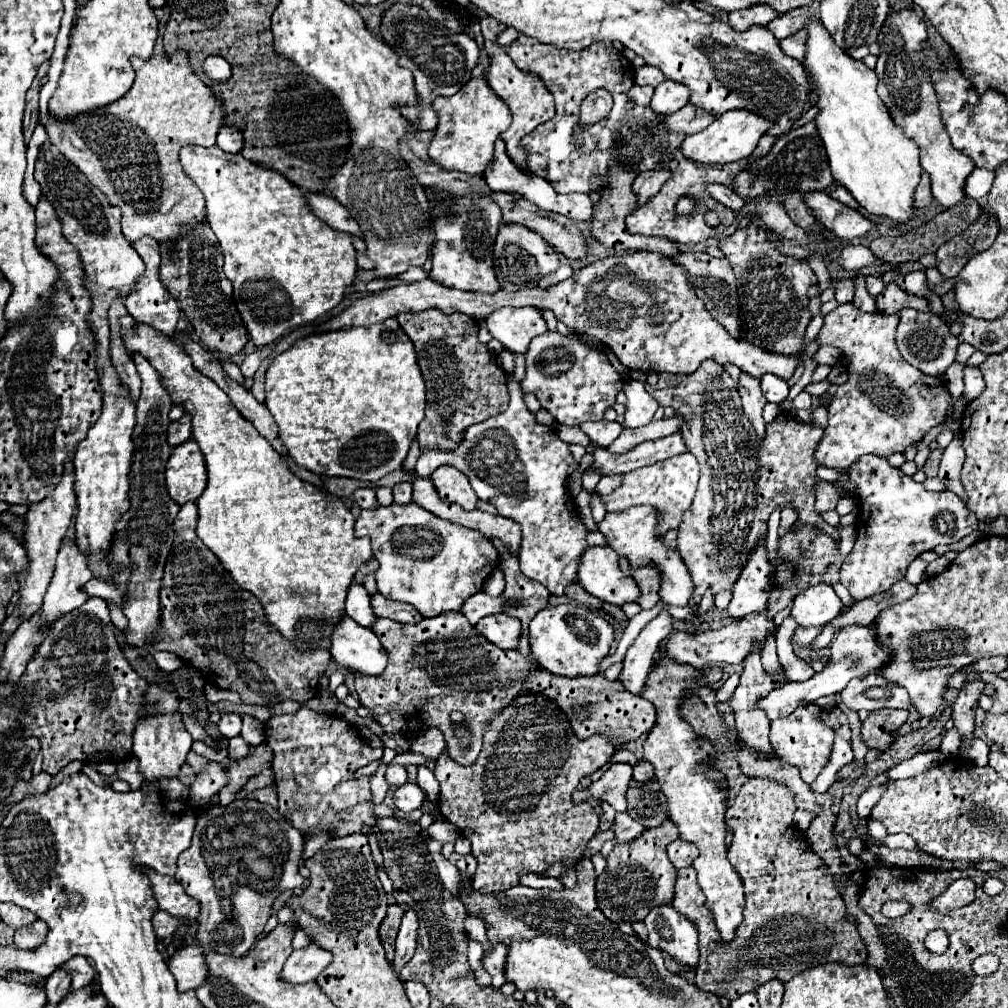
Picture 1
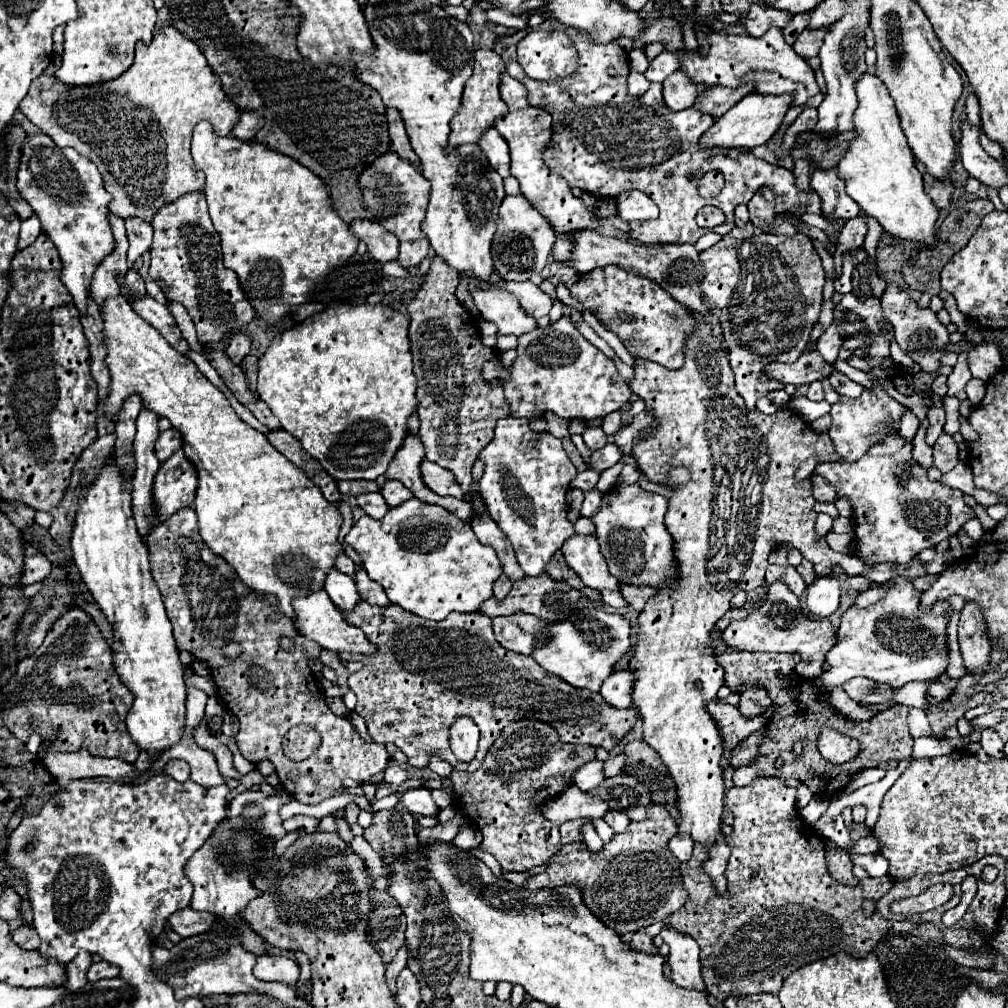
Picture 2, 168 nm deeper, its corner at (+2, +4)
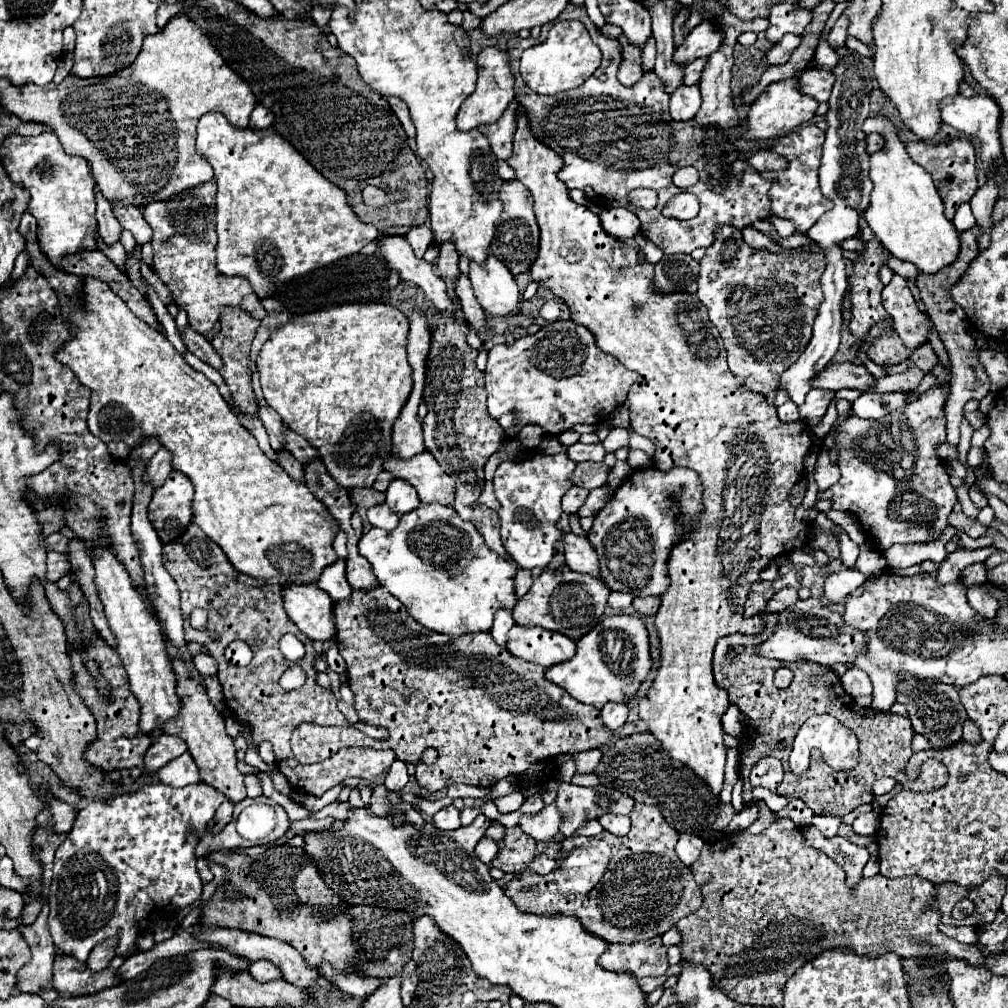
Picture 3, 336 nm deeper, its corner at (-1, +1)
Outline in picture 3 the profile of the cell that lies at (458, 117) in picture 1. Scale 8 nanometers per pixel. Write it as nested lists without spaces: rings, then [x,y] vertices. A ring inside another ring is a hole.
[[[484,48],[476,56],[476,64],[478,64],[476,90],[468,96],[468,100],[462,104],[456,116],[456,126],[462,132],[474,130],[482,124],[494,124],[502,116],[502,112],[508,108],[508,104],[514,100],[514,74],[510,72],[506,52],[498,48]]]

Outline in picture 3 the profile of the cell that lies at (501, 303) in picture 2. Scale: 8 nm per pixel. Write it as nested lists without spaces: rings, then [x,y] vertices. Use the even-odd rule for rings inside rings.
[[[492,254],[486,264],[470,264],[468,278],[478,304],[490,316],[510,316],[518,308],[520,292],[514,276],[510,276],[510,270],[500,260],[494,260]]]

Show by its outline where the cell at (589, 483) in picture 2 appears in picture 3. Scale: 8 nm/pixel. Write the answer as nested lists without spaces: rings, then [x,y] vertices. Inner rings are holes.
[[[572,486],[566,494],[564,494],[564,500],[562,500],[562,510],[566,514],[574,514],[582,504],[584,500],[588,498],[588,490],[582,488],[582,486]]]

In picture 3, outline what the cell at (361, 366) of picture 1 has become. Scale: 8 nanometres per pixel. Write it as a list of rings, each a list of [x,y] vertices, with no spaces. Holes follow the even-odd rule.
[[[342,304],[342,306],[332,306],[326,310],[318,310],[312,314],[302,314],[296,316],[294,320],[290,320],[288,324],[280,326],[278,330],[274,330],[268,338],[268,342],[262,346],[260,356],[256,360],[258,366],[258,374],[260,374],[260,384],[262,384],[262,392],[264,398],[268,402],[270,408],[274,408],[284,424],[298,432],[300,436],[304,436],[310,444],[314,444],[314,448],[320,452],[320,458],[328,470],[328,474],[344,488],[370,488],[376,480],[376,476],[384,470],[384,462],[390,458],[392,452],[392,426],[398,420],[402,406],[406,404],[410,392],[412,392],[412,368],[408,364],[408,352],[406,352],[406,336],[408,336],[408,318],[394,306],[390,304]]]

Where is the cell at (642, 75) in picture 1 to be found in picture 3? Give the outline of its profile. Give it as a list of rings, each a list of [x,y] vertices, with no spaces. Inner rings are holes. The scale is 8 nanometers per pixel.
[[[702,20],[702,22],[684,38],[684,42],[682,42],[680,46],[676,46],[672,60],[674,60],[680,68],[684,68],[686,64],[694,62],[696,58],[704,58],[704,56],[708,56],[710,52],[718,50],[718,44],[720,44],[720,42],[722,42],[722,32],[720,32],[714,24]]]

